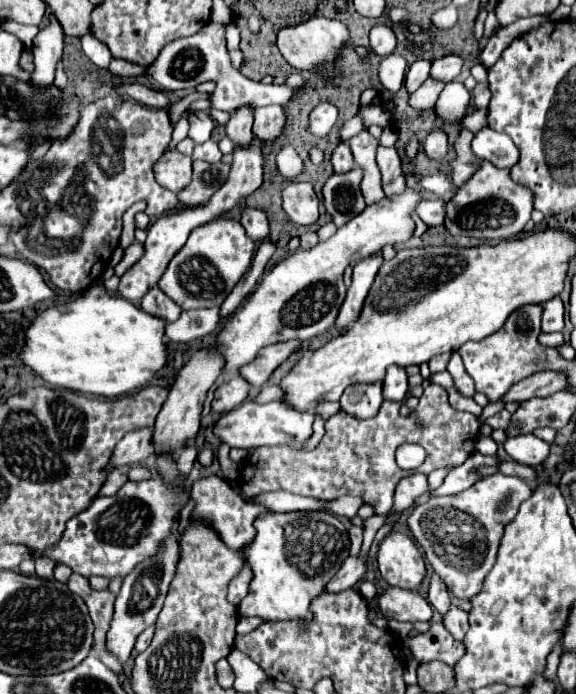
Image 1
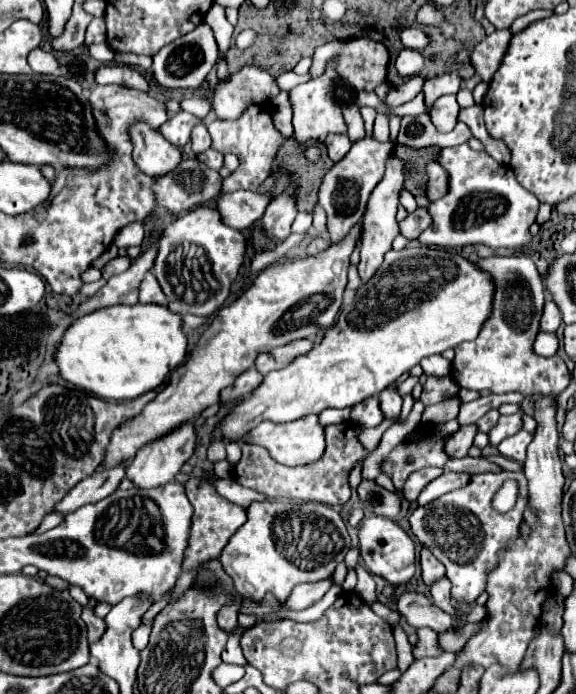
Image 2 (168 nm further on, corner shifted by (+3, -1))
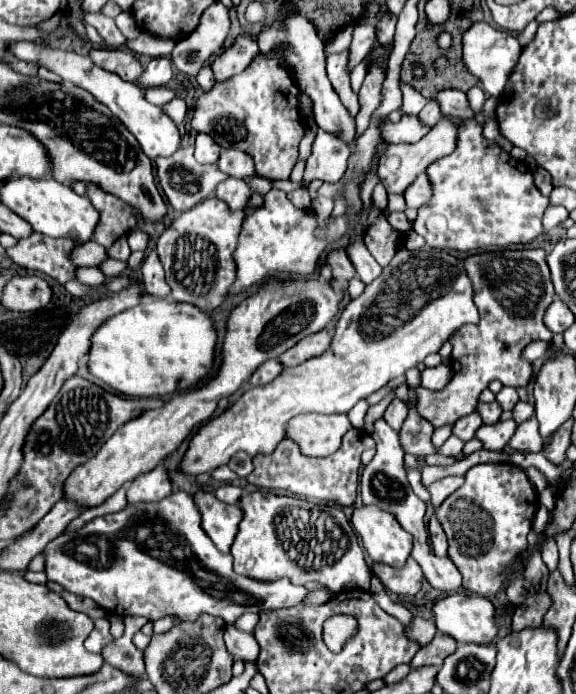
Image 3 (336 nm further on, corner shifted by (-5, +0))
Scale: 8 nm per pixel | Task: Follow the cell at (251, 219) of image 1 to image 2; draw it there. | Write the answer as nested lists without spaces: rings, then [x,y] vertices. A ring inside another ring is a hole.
[[[234,191],[218,197],[218,211],[226,225],[238,231],[246,231],[260,223],[270,200],[270,193]]]

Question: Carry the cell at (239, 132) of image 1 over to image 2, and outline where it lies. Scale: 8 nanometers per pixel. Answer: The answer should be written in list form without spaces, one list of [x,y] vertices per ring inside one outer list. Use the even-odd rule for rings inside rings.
[[[242,67],[226,81],[216,85],[212,107],[218,119],[234,121],[252,101],[270,101],[272,93],[280,93],[272,75],[260,67]]]

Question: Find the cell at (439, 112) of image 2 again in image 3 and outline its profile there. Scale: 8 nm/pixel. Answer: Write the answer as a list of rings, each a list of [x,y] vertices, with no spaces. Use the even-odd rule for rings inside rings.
[[[476,120],[462,124],[458,134],[458,146],[450,156],[432,162],[426,168],[428,180],[432,184],[432,198],[418,210],[414,222],[414,232],[418,232],[428,246],[438,250],[478,250],[486,246],[506,246],[506,244],[528,244],[542,234],[542,214],[548,208],[548,198],[540,194],[534,186],[530,168],[504,152],[496,142],[482,136],[482,126]]]

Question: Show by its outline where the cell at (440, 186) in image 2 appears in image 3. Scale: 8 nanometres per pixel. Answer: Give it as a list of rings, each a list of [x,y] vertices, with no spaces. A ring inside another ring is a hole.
[[[420,174],[412,182],[412,188],[408,188],[408,192],[404,192],[406,206],[408,208],[414,208],[414,210],[418,210],[420,206],[424,206],[430,196],[432,196],[432,188],[430,188],[430,182],[428,182],[428,176],[426,174]]]

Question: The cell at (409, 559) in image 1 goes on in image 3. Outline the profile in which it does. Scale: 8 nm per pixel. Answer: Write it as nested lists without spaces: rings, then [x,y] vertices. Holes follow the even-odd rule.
[[[364,504],[362,508],[354,508],[350,522],[374,562],[384,562],[396,568],[406,564],[412,550],[412,536],[400,528],[390,512]]]

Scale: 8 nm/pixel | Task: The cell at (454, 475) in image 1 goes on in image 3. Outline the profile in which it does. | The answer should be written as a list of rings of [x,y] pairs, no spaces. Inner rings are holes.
[[[448,476],[448,478],[442,478],[442,480],[434,482],[434,484],[430,484],[428,486],[428,492],[432,496],[432,504],[438,508],[446,500],[446,496],[450,496],[462,484],[464,484],[464,478],[462,476]]]

